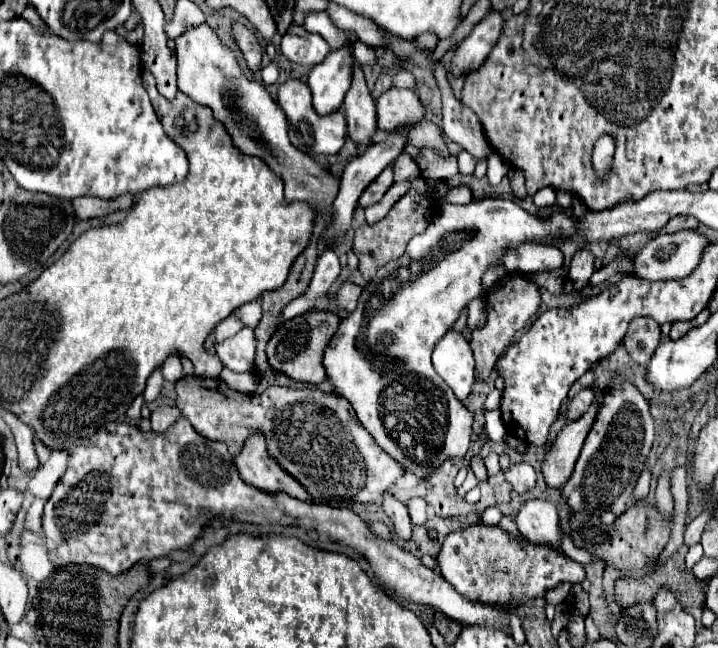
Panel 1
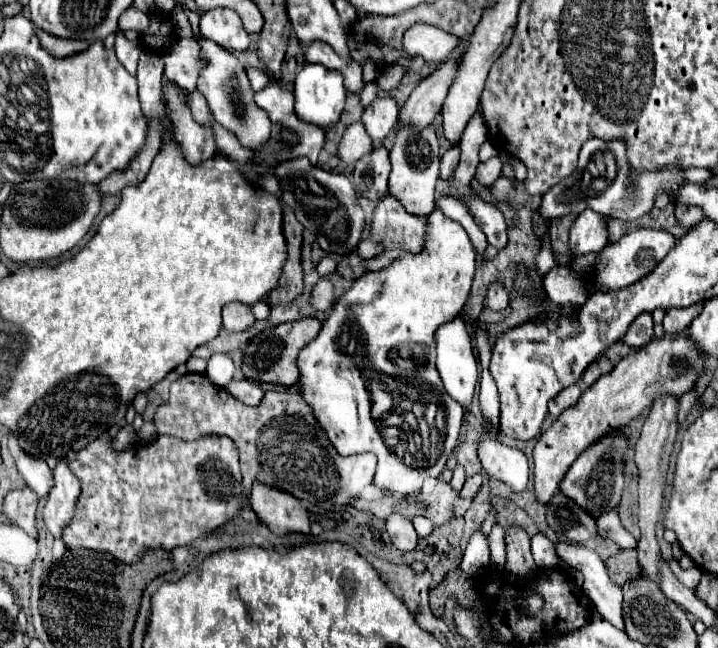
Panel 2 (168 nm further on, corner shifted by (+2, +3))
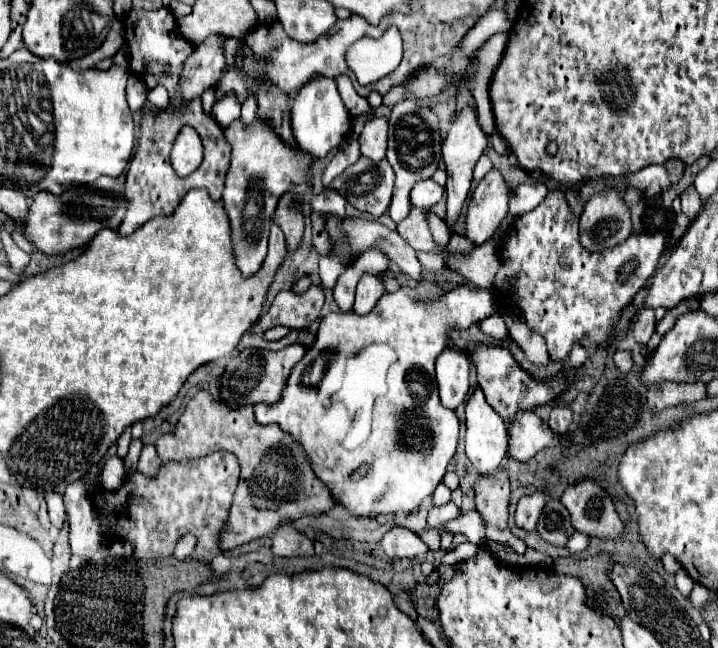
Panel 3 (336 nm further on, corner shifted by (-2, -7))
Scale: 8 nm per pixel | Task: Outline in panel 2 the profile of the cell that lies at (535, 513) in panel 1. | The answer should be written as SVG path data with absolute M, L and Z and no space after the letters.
M557 541L555 553L561 561L565 561L569 567L575 567L583 573L583 591L587 597L597 605L599 613L617 629L623 629L623 617L621 617L621 601L623 593L607 575L605 563L599 559L599 555L583 545L573 545L569 541Z

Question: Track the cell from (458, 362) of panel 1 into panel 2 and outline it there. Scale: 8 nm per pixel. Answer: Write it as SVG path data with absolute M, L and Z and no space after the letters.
M455 317L447 325L441 325L435 331L435 349L437 349L437 371L443 379L445 391L463 407L471 407L473 403L473 393L479 381L479 369L477 369L477 357L471 349L471 339L467 325L463 323L461 317Z

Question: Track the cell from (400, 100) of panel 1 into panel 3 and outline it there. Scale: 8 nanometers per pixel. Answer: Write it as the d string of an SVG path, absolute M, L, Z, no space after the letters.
M375 117L365 123L361 135L359 135L359 145L361 145L361 155L371 159L371 161L381 161L385 159L385 149L387 149L387 119L385 117Z

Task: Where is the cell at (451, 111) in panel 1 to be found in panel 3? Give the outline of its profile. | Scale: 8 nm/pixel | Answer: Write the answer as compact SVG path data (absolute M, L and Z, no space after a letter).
M491 9L487 11L487 15L483 15L479 19L479 23L467 31L467 35L463 37L463 41L459 43L459 51L463 51L467 57L473 55L473 51L493 33L505 33L509 31L509 21L507 21L507 13L501 9Z

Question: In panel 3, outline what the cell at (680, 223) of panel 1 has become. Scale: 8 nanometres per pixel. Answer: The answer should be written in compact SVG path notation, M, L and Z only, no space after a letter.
M687 187L683 193L681 193L681 207L683 207L683 213L689 217L689 219L695 219L695 215L699 213L701 209L701 199L699 199L699 193L695 191L695 187Z

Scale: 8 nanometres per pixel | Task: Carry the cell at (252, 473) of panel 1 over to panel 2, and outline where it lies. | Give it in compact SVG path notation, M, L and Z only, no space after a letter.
M255 481L249 493L249 505L273 533L309 533L309 513L291 493Z

